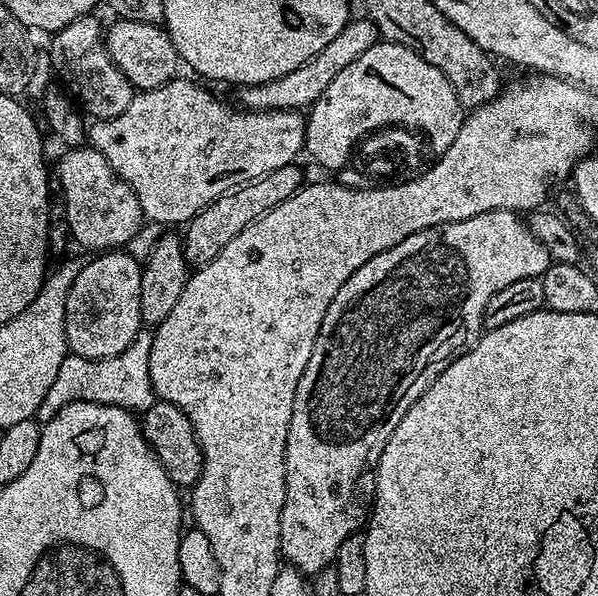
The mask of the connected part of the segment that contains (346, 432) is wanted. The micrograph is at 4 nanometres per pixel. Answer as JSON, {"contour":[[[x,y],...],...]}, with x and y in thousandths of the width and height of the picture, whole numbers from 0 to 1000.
{"contour":[[[821,352],[819,356],[806,356],[799,362],[786,362],[786,369],[754,372],[753,376],[732,376],[726,383],[712,383],[706,389],[692,389],[692,396],[679,396],[679,403],[659,409],[659,416],[645,416],[645,423],[632,423],[632,430],[625,430],[625,436],[612,436],[612,443],[605,443],[605,450],[599,450],[599,456],[592,456],[592,463],[585,463],[585,470],[579,470],[579,477],[572,477],[572,483],[565,483],[565,497],[559,497],[552,517],[545,517],[545,530],[538,537],[538,550],[532,550],[532,570],[525,570],[525,591],[518,591],[518,611],[512,611],[512,624],[505,624],[505,638],[498,638],[498,658],[492,671],[492,691],[485,698],[485,725],[478,732],[478,839],[472,846],[472,872],[468,874],[468,928],[480,948],[495,951],[510,966],[520,966],[532,961],[538,953],[560,945],[565,919],[572,919],[572,906],[579,906],[579,899],[597,894],[610,881],[612,871],[622,854],[622,837],[629,832],[629,787],[632,785],[632,772],[639,765],[639,752],[645,752],[645,738],[652,738],[659,718],[666,718],[666,705],[672,705],[672,698],[679,698],[686,678],[692,678],[692,671],[699,671],[699,664],[706,664],[706,658],[712,658],[712,651],[719,651],[719,644],[726,644],[729,633],[754,611],[758,601],[764,601],[764,597],[783,586],[786,570],[803,565],[813,510],[819,510],[819,497],[826,497],[826,490],[839,490],[839,483],[860,477],[860,470],[901,466],[903,461],[913,456],[913,450],[918,445],[920,435],[913,416],[906,409],[906,403],[900,403],[893,396],[893,389],[886,389],[881,371],[865,354]]]}

